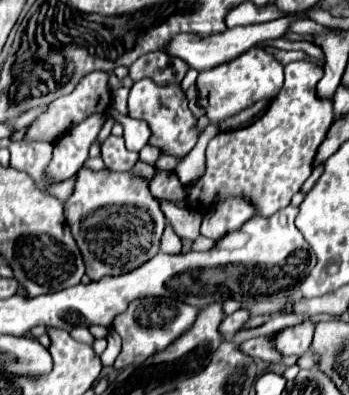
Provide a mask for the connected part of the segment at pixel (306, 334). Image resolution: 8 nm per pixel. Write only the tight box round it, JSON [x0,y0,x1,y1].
[276,321,314,355]

